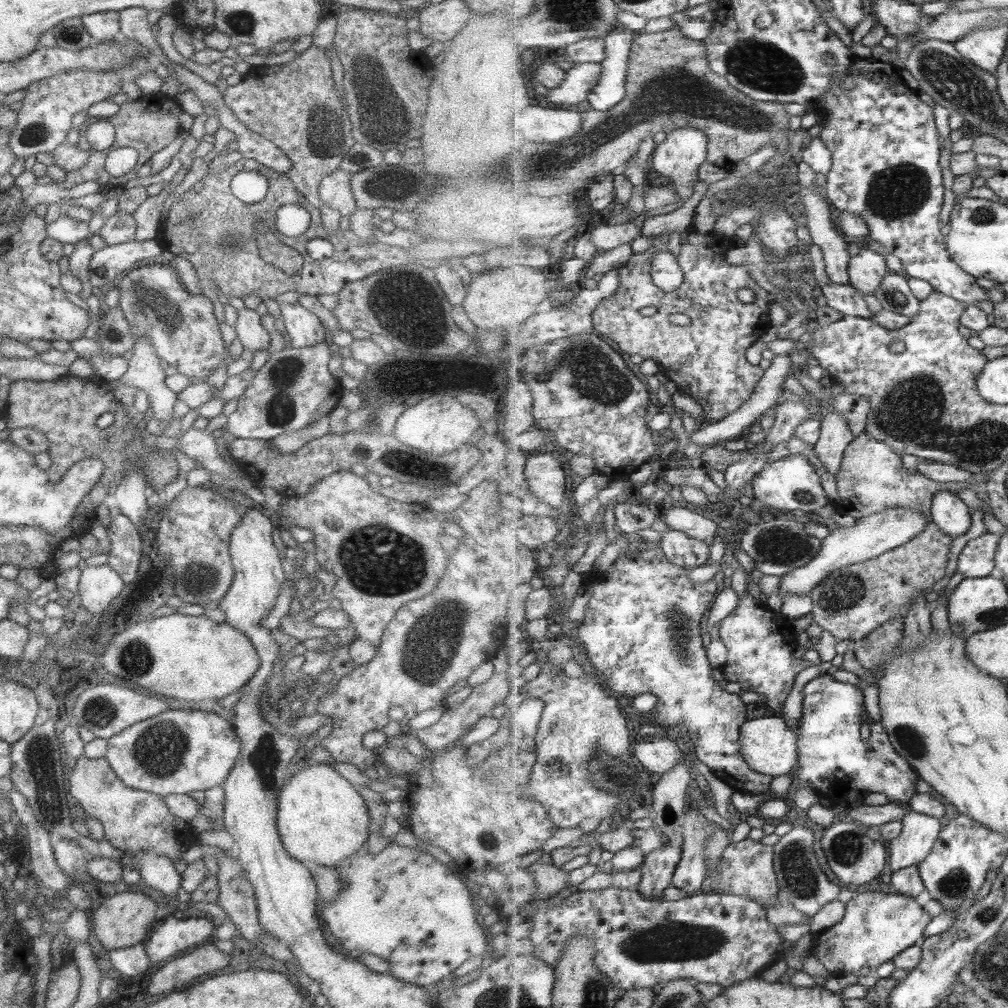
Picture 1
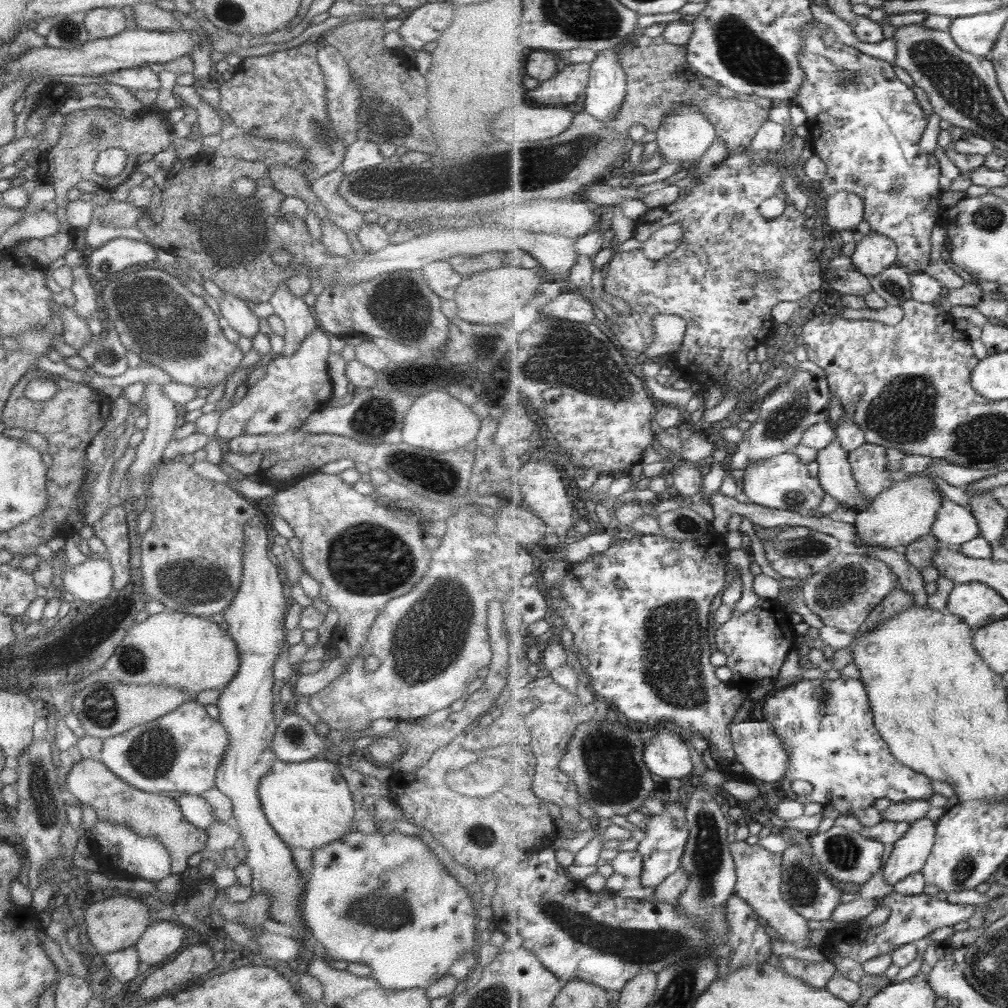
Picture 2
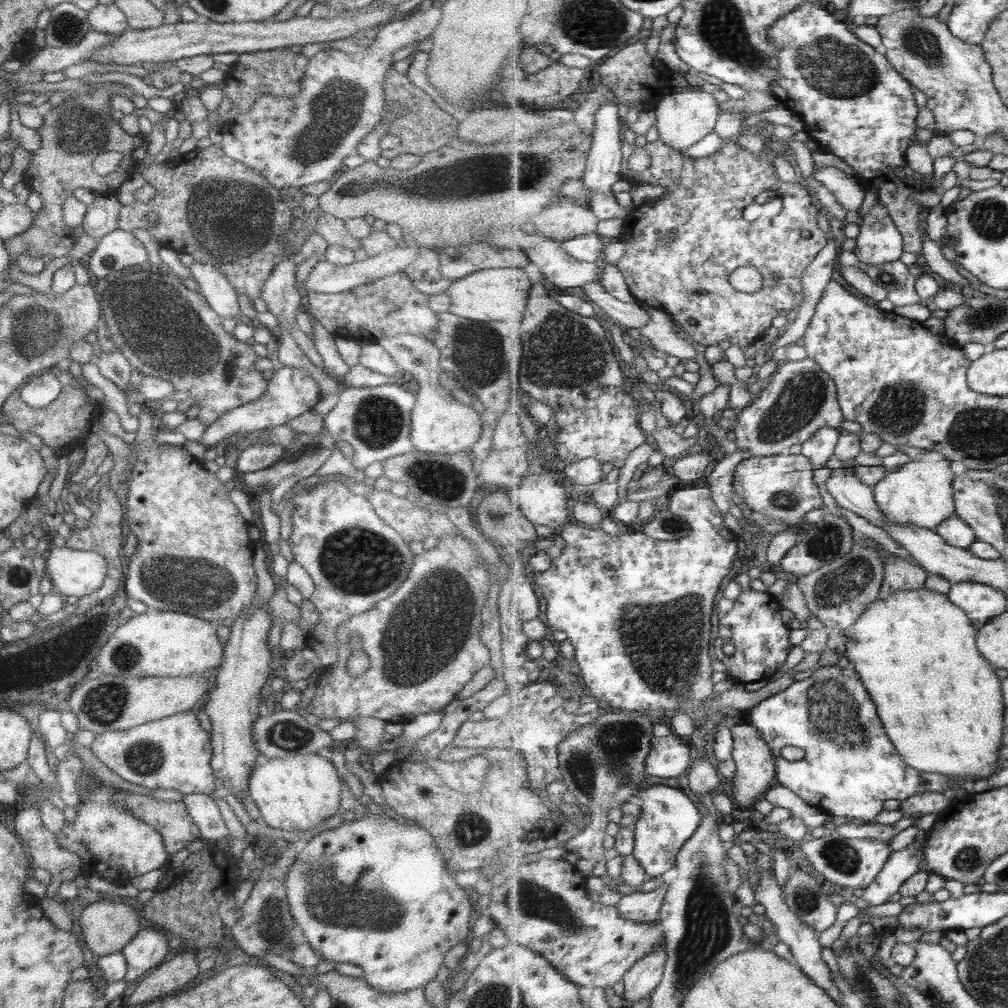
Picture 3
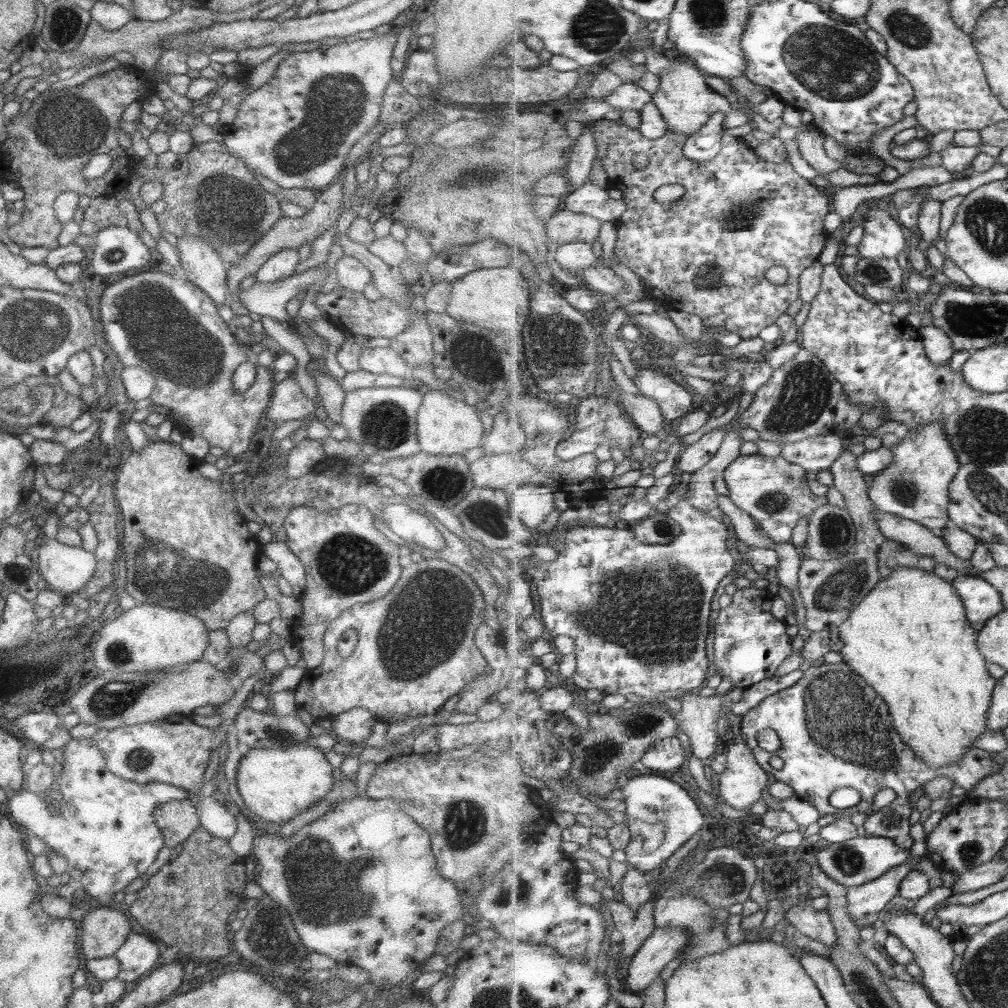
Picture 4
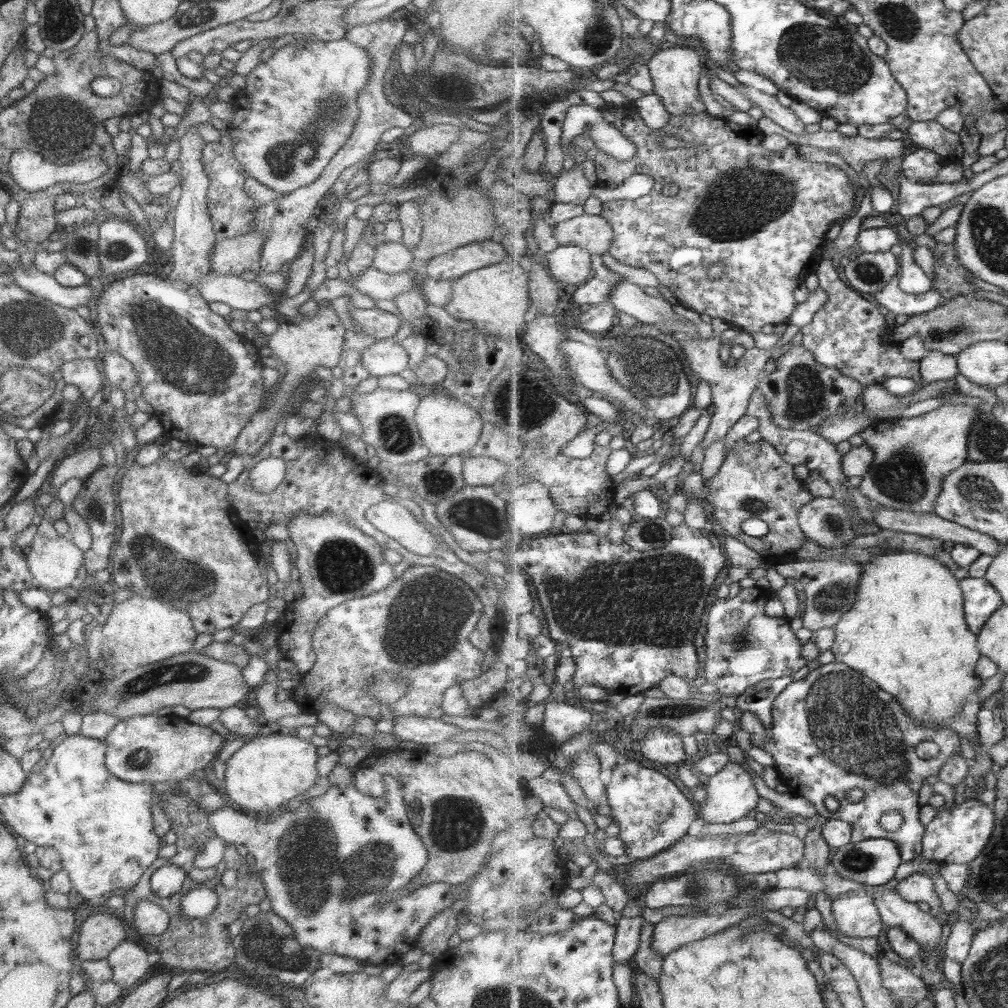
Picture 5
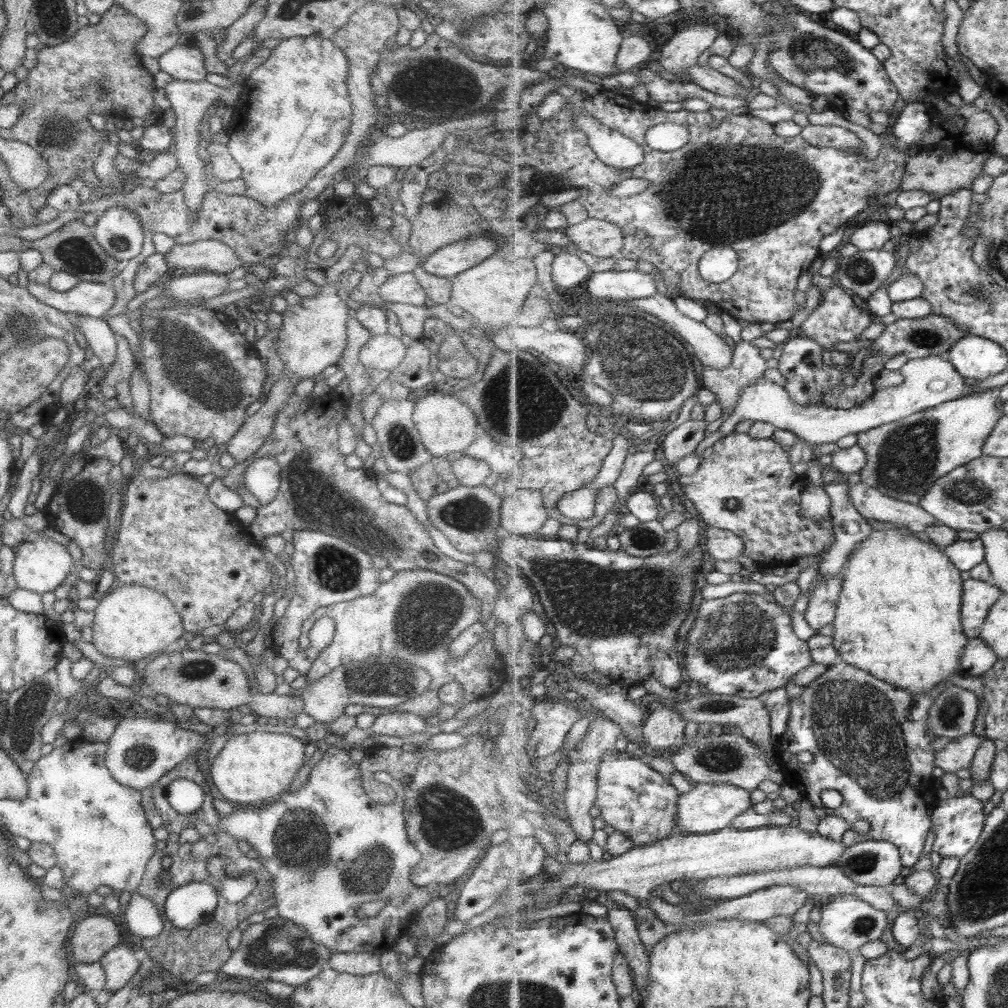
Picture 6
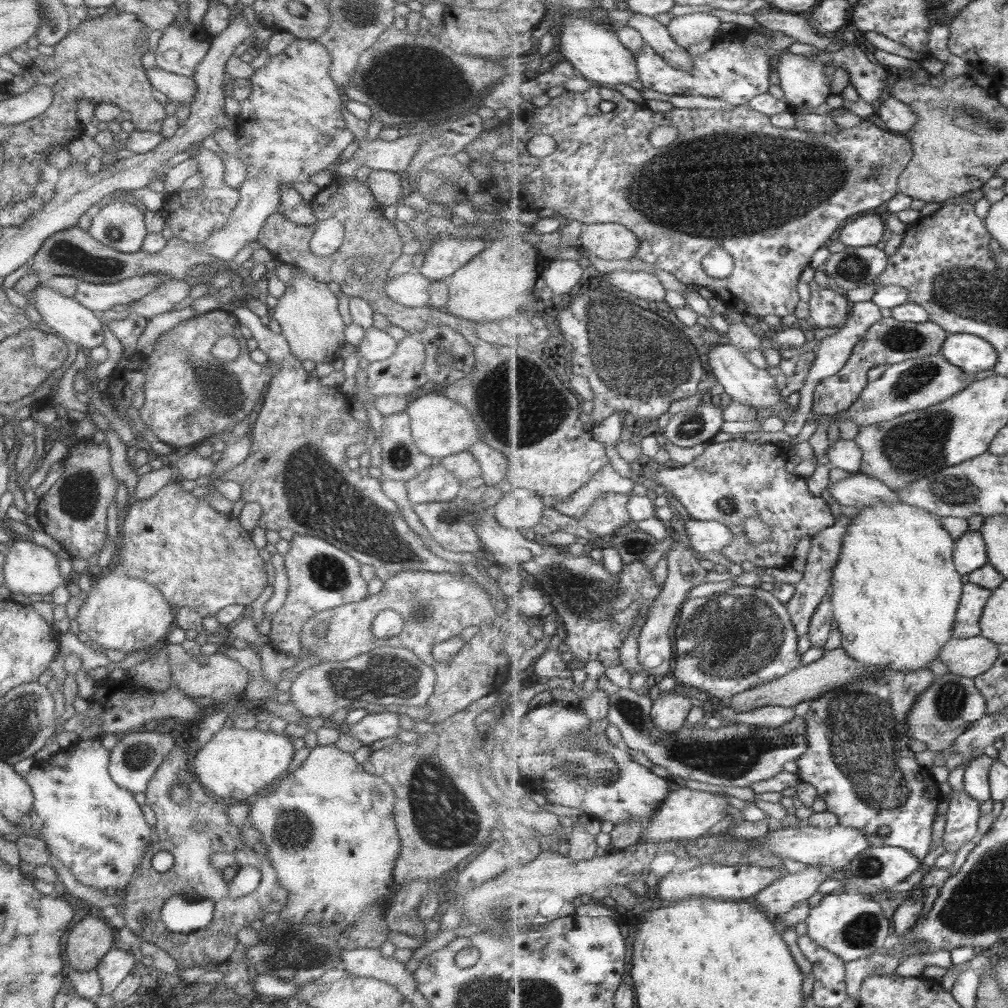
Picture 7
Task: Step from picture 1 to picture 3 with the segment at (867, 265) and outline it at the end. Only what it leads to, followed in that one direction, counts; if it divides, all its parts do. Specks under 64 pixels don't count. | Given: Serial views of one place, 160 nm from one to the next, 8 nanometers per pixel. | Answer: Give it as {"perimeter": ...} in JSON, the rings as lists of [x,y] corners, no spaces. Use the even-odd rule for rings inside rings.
{"perimeter":[[[877,199],[877,204],[863,215],[860,235],[856,237],[856,246],[853,252],[862,266],[877,266],[878,264],[899,260],[903,256],[903,251],[905,251],[904,236],[895,225],[894,219],[891,218],[886,206],[880,204],[880,201]]]}

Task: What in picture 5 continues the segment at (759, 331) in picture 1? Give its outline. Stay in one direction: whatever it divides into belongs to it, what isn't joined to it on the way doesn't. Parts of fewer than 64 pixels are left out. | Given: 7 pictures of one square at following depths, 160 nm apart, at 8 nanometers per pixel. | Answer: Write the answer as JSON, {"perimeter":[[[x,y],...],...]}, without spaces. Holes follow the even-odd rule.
{"perimeter":[[[626,104],[626,106],[609,105],[609,107],[608,111],[604,113],[606,121],[616,126],[621,130],[623,136],[626,136],[631,142],[636,144],[637,152],[635,156],[628,161],[620,161],[618,158],[612,157],[605,151],[599,149],[594,140],[587,134],[576,136],[572,140],[569,151],[573,156],[573,160],[574,157],[577,158],[577,152],[574,151],[573,146],[578,146],[583,149],[590,157],[590,160],[594,162],[597,184],[605,188],[617,188],[628,178],[636,174],[648,174],[655,179],[654,189],[647,194],[647,196],[639,198],[639,200],[619,199],[602,203],[603,211],[601,216],[605,217],[615,230],[614,244],[611,245],[611,248],[608,250],[611,256],[615,257],[620,263],[637,268],[644,268],[652,272],[661,285],[666,286],[672,291],[679,304],[692,311],[696,311],[704,319],[709,319],[711,317],[721,318],[726,323],[732,323],[740,330],[751,332],[751,334],[753,334],[753,332],[759,332],[765,324],[777,325],[787,323],[787,318],[798,308],[797,300],[795,300],[795,290],[803,284],[805,276],[816,272],[819,264],[821,264],[823,260],[821,254],[823,254],[825,250],[825,233],[833,225],[841,223],[841,221],[849,218],[847,214],[855,208],[855,196],[857,196],[857,188],[855,186],[857,186],[857,182],[851,181],[851,178],[849,178],[843,170],[831,164],[805,161],[803,158],[799,157],[792,143],[790,143],[785,150],[780,150],[779,152],[767,150],[762,143],[766,136],[761,133],[756,126],[742,126],[741,124],[727,121],[725,118],[715,118],[707,112],[702,112],[694,114],[693,116],[689,116],[688,114],[683,116],[668,115],[667,123],[658,132],[653,131],[650,126],[647,126],[645,119],[637,112],[635,106],[627,106]],[[661,133],[676,134],[676,136],[680,136],[680,139],[685,140],[687,143],[706,144],[706,148],[690,148],[690,146],[667,148],[660,143]],[[667,184],[678,184],[680,191],[675,196],[665,196],[662,190],[663,186],[667,186]],[[712,264],[722,264],[722,266],[724,266],[724,273],[718,279],[711,278],[708,275],[708,267]]]}

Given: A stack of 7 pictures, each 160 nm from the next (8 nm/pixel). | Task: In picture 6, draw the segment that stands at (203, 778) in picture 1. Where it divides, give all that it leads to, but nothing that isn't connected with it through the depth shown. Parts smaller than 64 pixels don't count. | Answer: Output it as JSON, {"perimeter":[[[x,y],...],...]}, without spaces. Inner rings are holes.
{"perimeter":[[[139,712],[134,718],[118,717],[114,732],[106,742],[104,765],[115,782],[141,791],[183,760],[192,761],[207,745],[199,733],[177,728],[173,719],[143,718]]]}

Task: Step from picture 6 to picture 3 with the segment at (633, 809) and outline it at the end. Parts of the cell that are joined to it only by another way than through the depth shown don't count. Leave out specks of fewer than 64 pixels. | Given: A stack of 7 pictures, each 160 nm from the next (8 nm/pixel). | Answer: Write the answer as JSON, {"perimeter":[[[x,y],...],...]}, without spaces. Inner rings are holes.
{"perimeter":[[[671,786],[646,787],[640,792],[639,798],[642,804],[635,822],[636,845],[633,855],[646,868],[646,873],[655,878],[675,867],[679,851],[697,832],[704,816],[685,792]]]}

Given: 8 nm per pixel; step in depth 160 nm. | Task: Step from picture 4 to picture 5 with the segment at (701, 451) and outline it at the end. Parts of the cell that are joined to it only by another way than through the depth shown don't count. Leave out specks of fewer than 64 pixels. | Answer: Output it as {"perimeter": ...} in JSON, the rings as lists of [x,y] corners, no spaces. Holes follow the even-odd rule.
{"perimeter":[[[709,318],[712,326],[711,337],[707,339],[687,339],[677,335],[675,339],[683,350],[684,358],[688,362],[689,368],[695,372],[703,381],[709,382],[713,389],[715,412],[712,414],[712,422],[702,440],[703,448],[713,445],[731,432],[735,424],[748,414],[753,391],[758,386],[758,378],[763,374],[763,368],[767,362],[773,358],[773,350],[752,347],[747,349],[741,360],[738,360],[734,367],[723,366],[718,353],[719,335],[728,328],[721,318]]]}

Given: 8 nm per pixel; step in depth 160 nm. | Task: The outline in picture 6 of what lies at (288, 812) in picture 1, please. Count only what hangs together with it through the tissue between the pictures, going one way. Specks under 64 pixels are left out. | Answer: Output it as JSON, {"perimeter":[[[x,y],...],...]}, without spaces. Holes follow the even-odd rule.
{"perimeter":[[[259,729],[251,733],[231,734],[210,765],[210,774],[215,788],[223,800],[243,804],[243,806],[264,806],[275,802],[288,792],[292,778],[301,768],[304,744],[295,737]]]}

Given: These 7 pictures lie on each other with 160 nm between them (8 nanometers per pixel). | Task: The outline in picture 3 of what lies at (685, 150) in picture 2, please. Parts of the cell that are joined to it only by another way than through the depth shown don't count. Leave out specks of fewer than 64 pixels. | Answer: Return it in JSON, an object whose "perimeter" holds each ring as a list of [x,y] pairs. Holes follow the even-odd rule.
{"perimeter":[[[686,88],[677,93],[669,92],[666,98],[653,107],[660,139],[675,150],[690,149],[713,132],[717,119],[723,115],[721,108],[721,103],[707,92],[687,91]]]}

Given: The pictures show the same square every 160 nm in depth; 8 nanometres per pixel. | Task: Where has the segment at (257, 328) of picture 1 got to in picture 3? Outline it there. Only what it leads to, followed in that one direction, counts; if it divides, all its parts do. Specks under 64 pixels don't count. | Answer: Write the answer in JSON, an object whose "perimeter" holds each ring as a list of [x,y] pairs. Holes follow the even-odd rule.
{"perimeter":[[[193,262],[188,268],[207,306],[221,319],[238,320],[241,315],[237,302],[238,294],[218,269],[203,262]]]}

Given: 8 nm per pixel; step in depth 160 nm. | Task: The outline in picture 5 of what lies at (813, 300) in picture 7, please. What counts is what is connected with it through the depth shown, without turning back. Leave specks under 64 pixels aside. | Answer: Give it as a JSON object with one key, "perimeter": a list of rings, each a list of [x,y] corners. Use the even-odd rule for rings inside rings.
{"perimeter":[[[823,259],[815,274],[818,277],[820,287],[829,295],[829,300],[815,314],[811,324],[800,329],[797,341],[807,350],[813,352],[821,364],[829,368],[838,368],[845,376],[854,378],[864,386],[868,384],[882,385],[887,378],[905,376],[911,378],[914,382],[918,382],[918,388],[921,388],[921,383],[926,382],[926,380],[922,377],[920,371],[920,361],[907,360],[903,356],[899,343],[897,341],[893,342],[893,326],[890,328],[887,326],[887,318],[879,310],[880,305],[868,300],[867,297],[856,291],[850,284],[847,286],[841,280],[837,267],[835,267],[831,259]]]}

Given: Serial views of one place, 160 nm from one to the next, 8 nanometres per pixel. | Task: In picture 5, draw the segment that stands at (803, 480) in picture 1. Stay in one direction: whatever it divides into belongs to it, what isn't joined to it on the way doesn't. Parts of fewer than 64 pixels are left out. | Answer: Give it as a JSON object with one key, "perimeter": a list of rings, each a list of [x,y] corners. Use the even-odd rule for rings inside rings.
{"perimeter":[[[743,439],[731,447],[727,447],[724,463],[713,478],[705,480],[705,490],[707,490],[707,497],[704,500],[713,507],[713,520],[717,520],[719,526],[729,535],[758,550],[761,556],[767,560],[773,561],[774,558],[789,553],[796,554],[808,539],[800,526],[799,511],[816,497],[811,494],[803,480],[795,478],[795,468],[783,459],[778,448],[763,439],[756,443],[747,443]],[[749,518],[759,518],[765,521],[769,526],[768,533],[762,537],[745,534],[741,524]]]}

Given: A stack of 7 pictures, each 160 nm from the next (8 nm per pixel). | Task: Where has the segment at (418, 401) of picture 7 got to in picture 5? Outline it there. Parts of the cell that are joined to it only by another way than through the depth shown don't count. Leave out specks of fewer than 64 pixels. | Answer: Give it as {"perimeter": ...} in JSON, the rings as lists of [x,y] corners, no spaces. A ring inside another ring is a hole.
{"perimeter":[[[430,394],[419,399],[414,410],[413,421],[421,443],[428,455],[464,456],[475,445],[479,437],[482,421],[480,414],[465,403],[448,395]]]}

